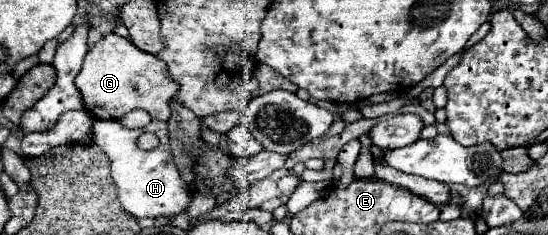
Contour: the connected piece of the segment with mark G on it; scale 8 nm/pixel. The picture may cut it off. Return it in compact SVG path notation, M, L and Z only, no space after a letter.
M115 33L105 35L93 49L87 51L83 67L75 77L75 87L83 97L85 111L95 119L121 119L129 111L143 109L159 121L165 121L165 113L169 113L169 99L173 99L179 89L157 55L137 49L129 39Z

